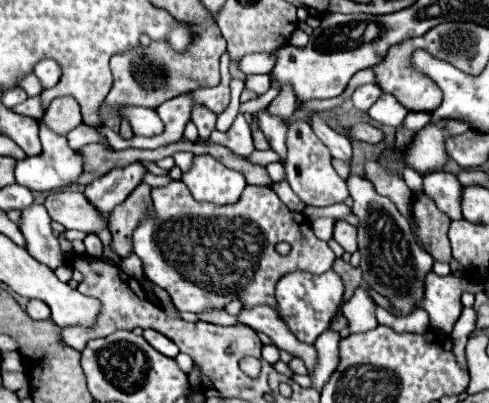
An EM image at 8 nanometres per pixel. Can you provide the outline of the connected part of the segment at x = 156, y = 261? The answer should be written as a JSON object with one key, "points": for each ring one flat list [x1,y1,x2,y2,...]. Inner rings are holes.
{"points":[[172,181,166,187,152,189,152,203,156,209,156,219,150,219,142,223,132,239,134,239,134,253,144,263,144,275,166,289,174,301,174,305,180,311,210,311,210,309,224,309,234,295,238,295,238,301,242,307,256,307,260,303,276,309,276,297,274,297,274,285,276,281,292,271,308,271,308,273,324,273,334,263,334,253,326,245,326,241,320,241,312,229,310,221,304,213,288,211,280,199,276,199,276,193,272,187,258,187,258,185,246,185,240,199,232,205,212,205,212,203,200,203,192,199,188,187,180,181],[286,241,292,245,292,251,282,257,276,253,274,245]]}

